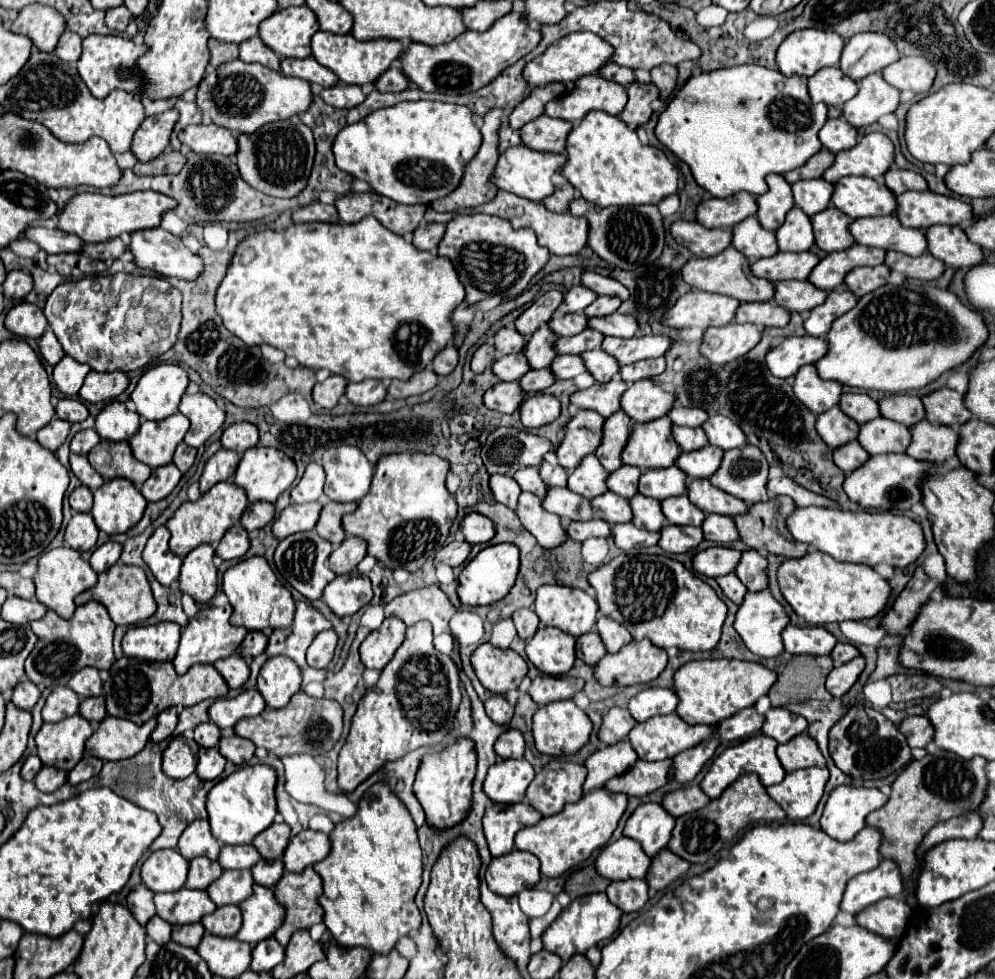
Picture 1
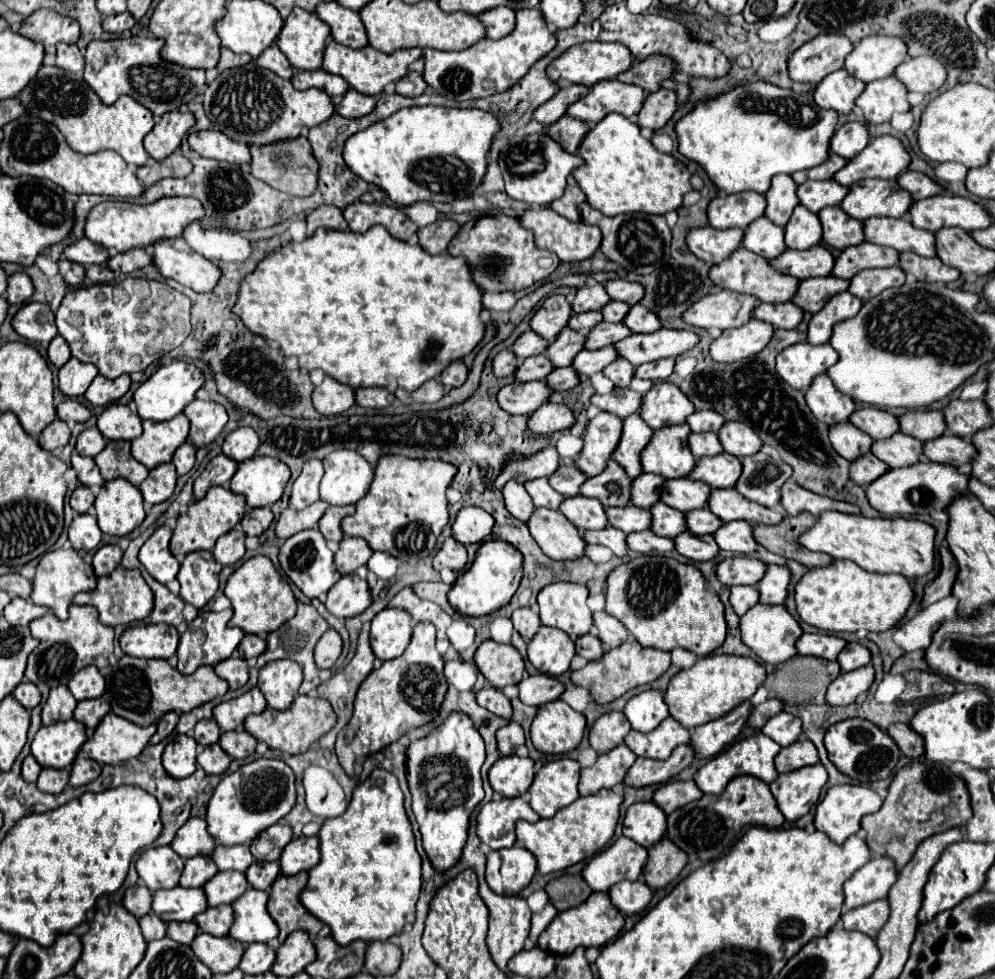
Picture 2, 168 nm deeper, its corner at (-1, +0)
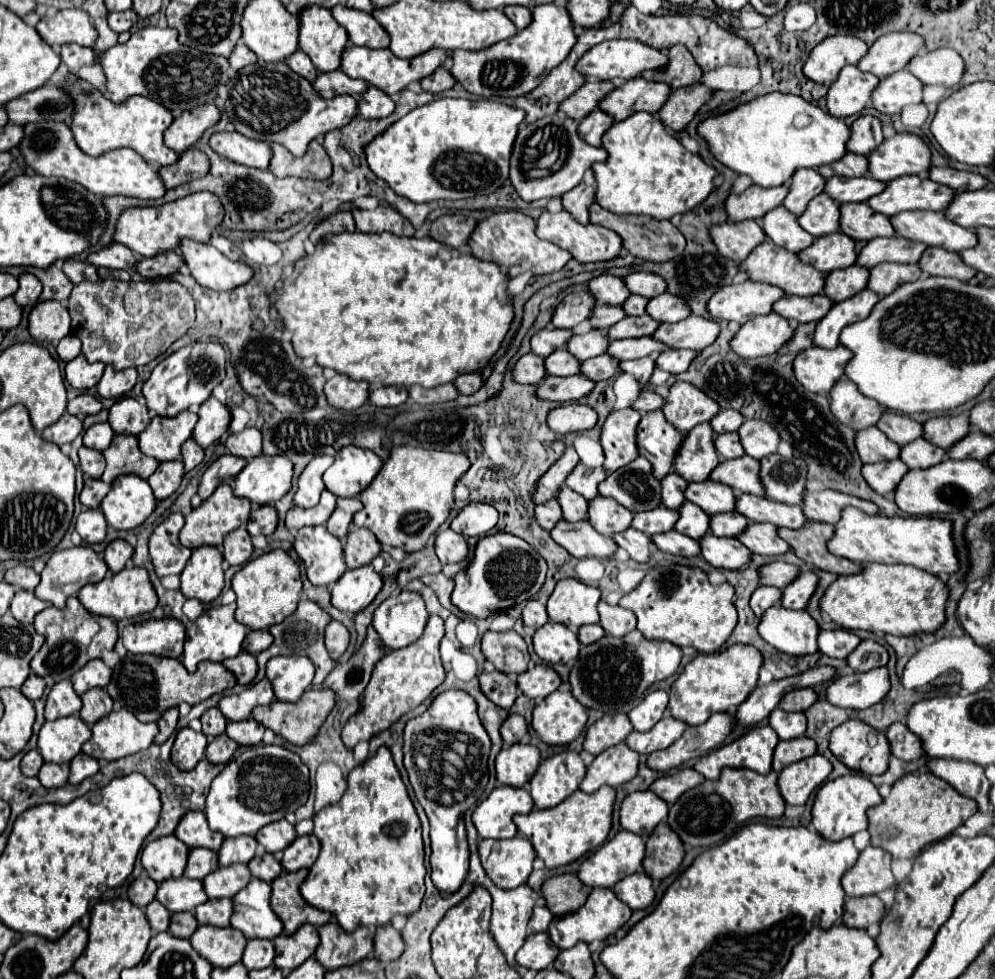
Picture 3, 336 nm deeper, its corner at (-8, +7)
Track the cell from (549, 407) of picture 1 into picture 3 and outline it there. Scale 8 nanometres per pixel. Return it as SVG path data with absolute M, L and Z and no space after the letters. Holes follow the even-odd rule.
M571 402L567 406L551 410L547 424L557 434L585 432L585 430L591 430L597 424L597 412L587 404Z

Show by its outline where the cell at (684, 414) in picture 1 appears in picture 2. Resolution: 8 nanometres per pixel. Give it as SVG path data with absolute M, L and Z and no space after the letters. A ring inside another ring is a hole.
M696 411L686 419L686 423L694 433L704 433L704 431L716 433L716 429L720 429L720 425L724 423L724 417L716 411Z

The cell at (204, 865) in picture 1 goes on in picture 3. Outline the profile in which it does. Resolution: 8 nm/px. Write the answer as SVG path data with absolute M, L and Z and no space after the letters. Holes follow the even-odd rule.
M193 848L189 852L187 858L187 866L185 866L185 876L187 878L195 878L195 880L203 880L207 874L215 872L219 868L217 862L217 852L207 850L207 848Z

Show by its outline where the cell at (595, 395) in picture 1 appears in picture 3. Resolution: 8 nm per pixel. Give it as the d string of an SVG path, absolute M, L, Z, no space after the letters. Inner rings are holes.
M645 390L645 392L641 392L641 396L639 396L637 402L633 404L633 408L639 410L641 414L647 414L647 412L651 412L651 410L661 410L663 404L665 404L665 398L661 398L659 394L655 394L655 392L651 392L651 390Z

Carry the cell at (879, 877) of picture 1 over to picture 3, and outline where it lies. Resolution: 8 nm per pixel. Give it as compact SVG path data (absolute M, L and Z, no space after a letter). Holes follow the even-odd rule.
M867 846L841 878L847 896L879 894L881 890L895 888L895 882L897 880L891 874L891 854L875 846Z

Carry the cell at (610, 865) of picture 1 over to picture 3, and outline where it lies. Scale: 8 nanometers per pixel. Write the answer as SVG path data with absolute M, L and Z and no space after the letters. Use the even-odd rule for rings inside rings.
M621 830L601 844L579 868L577 876L591 888L613 888L615 882L641 870L643 838Z

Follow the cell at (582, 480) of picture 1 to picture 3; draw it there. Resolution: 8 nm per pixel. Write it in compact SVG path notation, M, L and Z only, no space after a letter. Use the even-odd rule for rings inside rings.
M643 456L611 472L609 478L599 484L599 494L617 500L631 512L655 510L661 506L661 482L653 476L651 462Z

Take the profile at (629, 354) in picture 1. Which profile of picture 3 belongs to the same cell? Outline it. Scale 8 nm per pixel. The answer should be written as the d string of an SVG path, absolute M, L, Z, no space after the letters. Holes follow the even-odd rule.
M695 316L675 322L675 324L661 324L653 338L661 340L669 348L691 348L691 350L705 350L709 344L715 342L719 336L719 324L711 318Z

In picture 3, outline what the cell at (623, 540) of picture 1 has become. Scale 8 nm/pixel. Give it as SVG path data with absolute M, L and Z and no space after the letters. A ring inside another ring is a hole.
M671 530L667 534L655 534L655 536L651 536L651 540L659 550L675 554L675 556L683 556L683 558L701 556L699 542L685 534L679 534L677 530Z

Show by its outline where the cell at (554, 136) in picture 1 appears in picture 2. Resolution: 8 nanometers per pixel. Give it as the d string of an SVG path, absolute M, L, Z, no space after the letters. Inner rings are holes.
M564 115L564 117L560 117L560 121L556 121L554 125L548 125L542 133L544 133L544 135L548 133L548 137L552 137L556 143L560 143L564 151L576 153L580 141L582 141L582 137L586 135L588 129L590 129L590 127L588 127L586 123L580 123L578 119Z

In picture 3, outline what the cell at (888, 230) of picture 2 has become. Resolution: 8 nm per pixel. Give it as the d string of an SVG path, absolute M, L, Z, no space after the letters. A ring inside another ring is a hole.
M903 212L891 216L891 222L899 236L925 242L927 246L941 246L951 252L977 246L975 230L955 224L943 212Z

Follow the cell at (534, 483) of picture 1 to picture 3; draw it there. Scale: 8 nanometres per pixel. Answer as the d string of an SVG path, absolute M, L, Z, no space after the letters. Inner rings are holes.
M563 486L563 490L559 490L559 504L563 510L563 516L567 522L579 522L579 520L587 520L587 510L589 510L589 502L581 496L575 494L571 488Z

